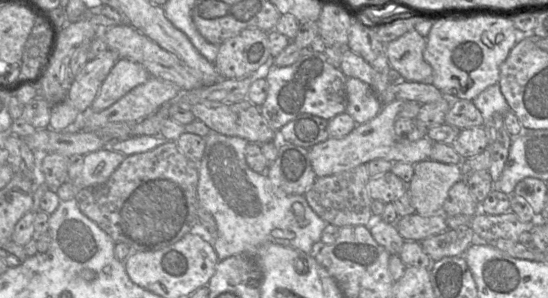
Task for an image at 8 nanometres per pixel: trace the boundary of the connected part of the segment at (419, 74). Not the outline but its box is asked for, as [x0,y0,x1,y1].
[386,30,432,83]

